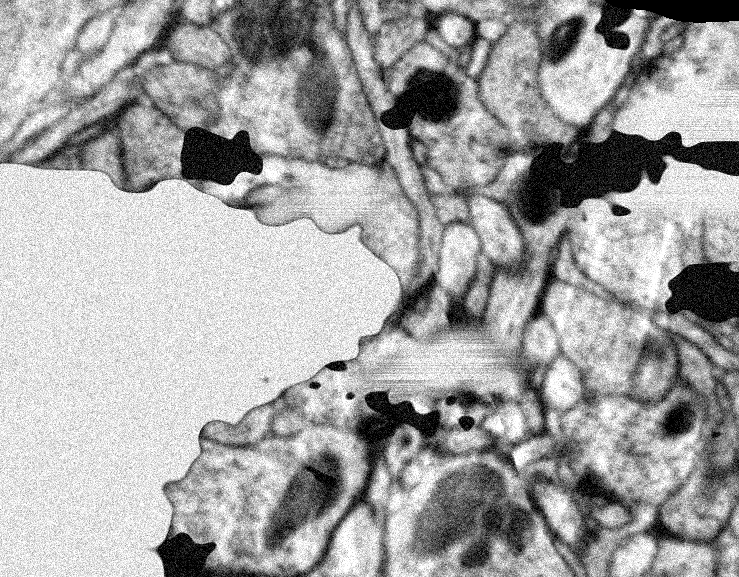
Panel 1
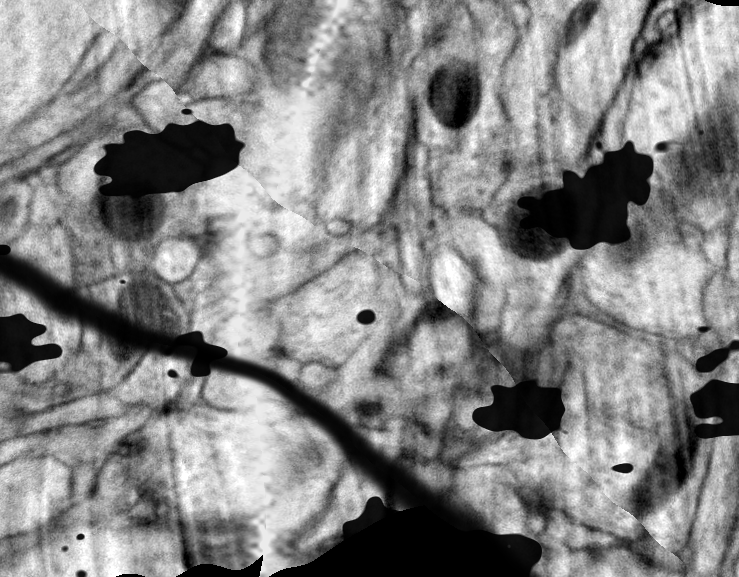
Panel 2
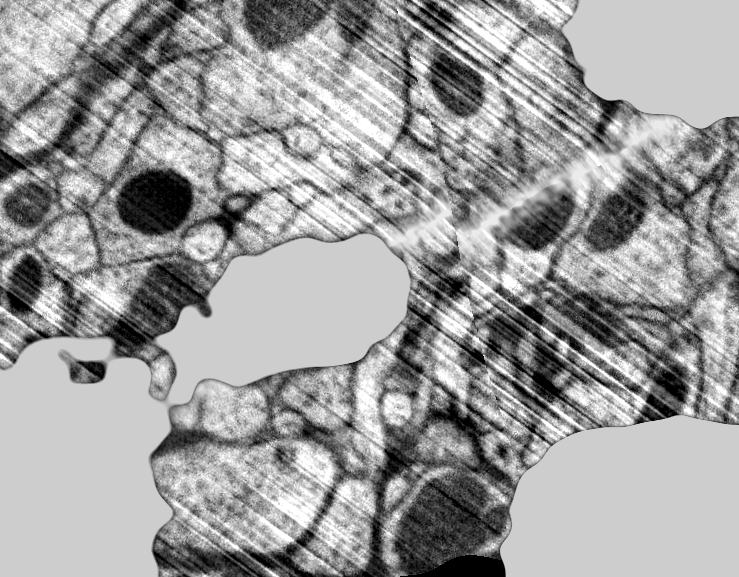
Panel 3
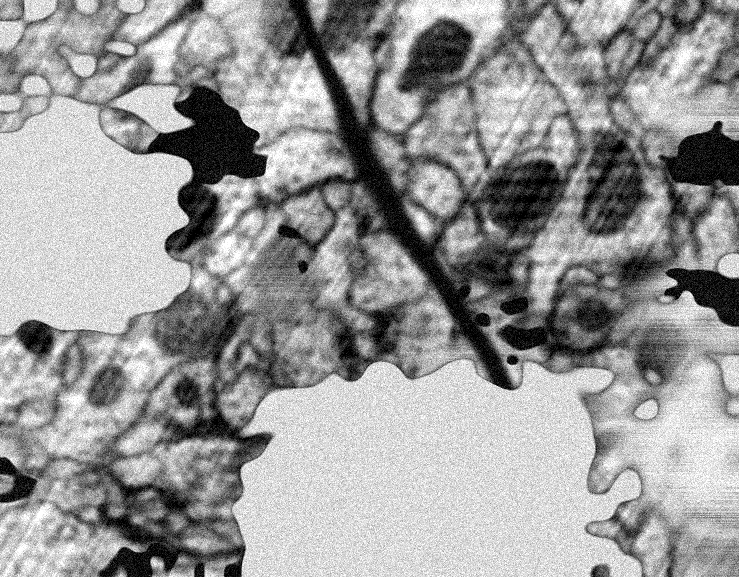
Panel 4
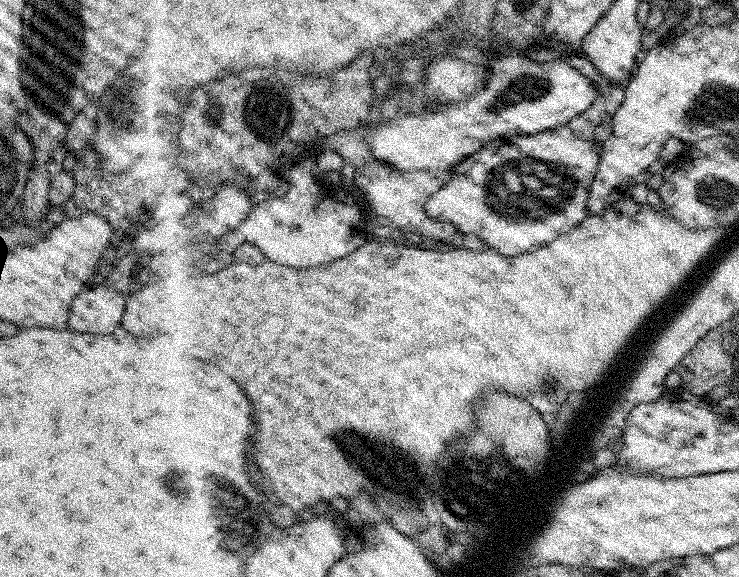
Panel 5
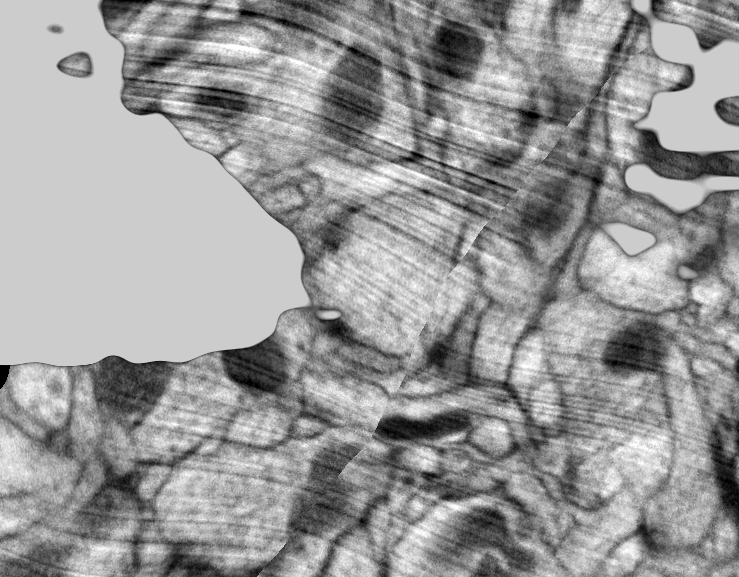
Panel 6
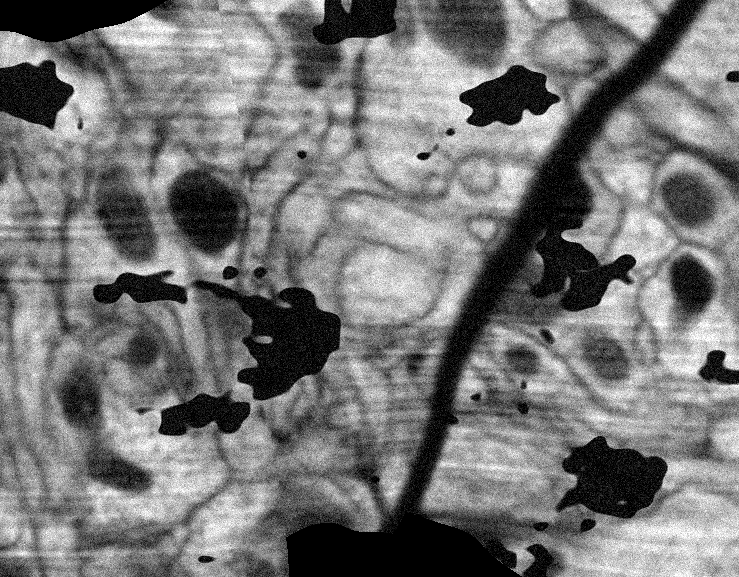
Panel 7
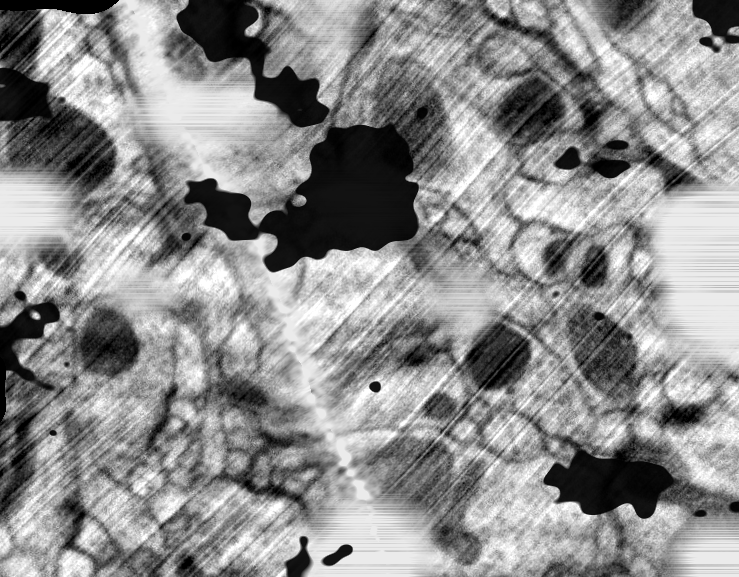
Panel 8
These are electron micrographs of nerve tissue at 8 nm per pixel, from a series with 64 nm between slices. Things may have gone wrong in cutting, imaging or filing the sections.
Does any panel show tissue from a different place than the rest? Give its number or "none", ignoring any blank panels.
5

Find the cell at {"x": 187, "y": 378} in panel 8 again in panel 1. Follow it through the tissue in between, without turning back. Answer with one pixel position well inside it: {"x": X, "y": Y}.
{"x": 538, "y": 344}

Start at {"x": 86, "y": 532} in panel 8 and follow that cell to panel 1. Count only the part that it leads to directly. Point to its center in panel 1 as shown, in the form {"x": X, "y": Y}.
{"x": 630, "y": 559}

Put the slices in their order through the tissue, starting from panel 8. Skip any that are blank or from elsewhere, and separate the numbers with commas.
8, 6, 1, 2, 3, 7, 4

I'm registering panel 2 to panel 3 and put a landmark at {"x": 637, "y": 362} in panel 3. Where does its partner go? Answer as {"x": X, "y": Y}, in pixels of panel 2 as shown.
{"x": 651, "y": 390}

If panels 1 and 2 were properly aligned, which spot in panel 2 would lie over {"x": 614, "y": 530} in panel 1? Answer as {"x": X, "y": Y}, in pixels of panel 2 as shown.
{"x": 572, "y": 550}

